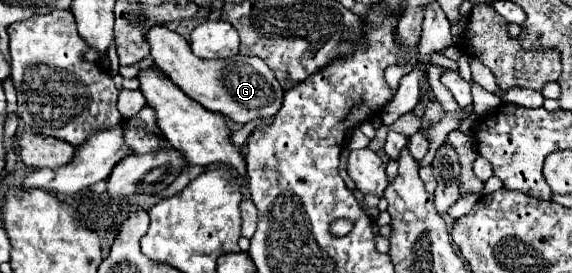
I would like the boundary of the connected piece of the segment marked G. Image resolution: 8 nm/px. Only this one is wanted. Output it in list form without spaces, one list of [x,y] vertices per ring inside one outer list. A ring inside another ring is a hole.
[[[153,24],[147,30],[147,44],[155,66],[163,70],[189,98],[203,104],[207,110],[221,112],[237,124],[247,124],[255,118],[271,118],[281,108],[283,88],[279,86],[273,72],[257,56],[235,54],[227,60],[201,60],[195,58],[189,42],[173,32],[167,24]]]

